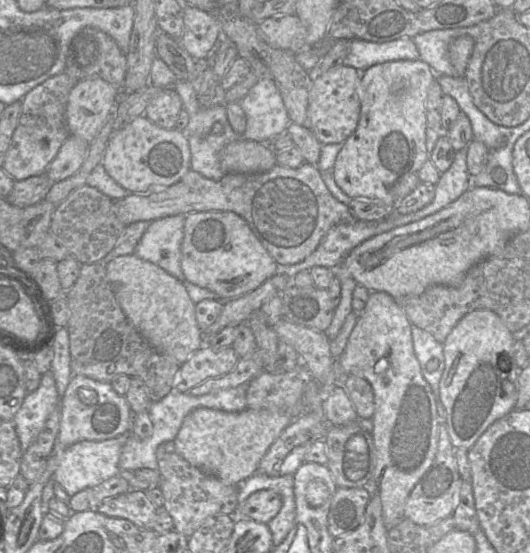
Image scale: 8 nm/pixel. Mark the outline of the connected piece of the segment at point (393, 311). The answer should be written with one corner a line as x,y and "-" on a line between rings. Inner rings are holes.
370,292
366,306
359,315
342,354
335,358
334,362
336,381
341,382
345,376
356,374
366,379
373,389
375,410
371,417
373,422
371,436
375,449
375,467
365,488
370,491
371,496
379,495
383,521
389,530
404,518
406,501
414,486
434,462
439,443
439,415
436,400
430,385
421,373
413,348
411,326
411,322
396,299
385,292
-
381,358
387,359
388,368
385,372
377,374
374,366

